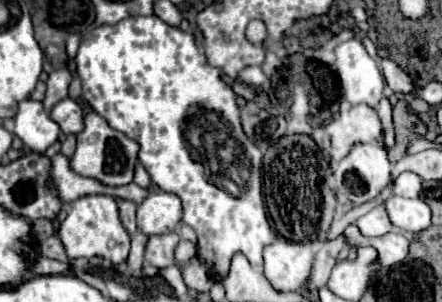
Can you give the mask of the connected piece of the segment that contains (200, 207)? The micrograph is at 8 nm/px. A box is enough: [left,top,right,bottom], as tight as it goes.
[76,16,276,280]

